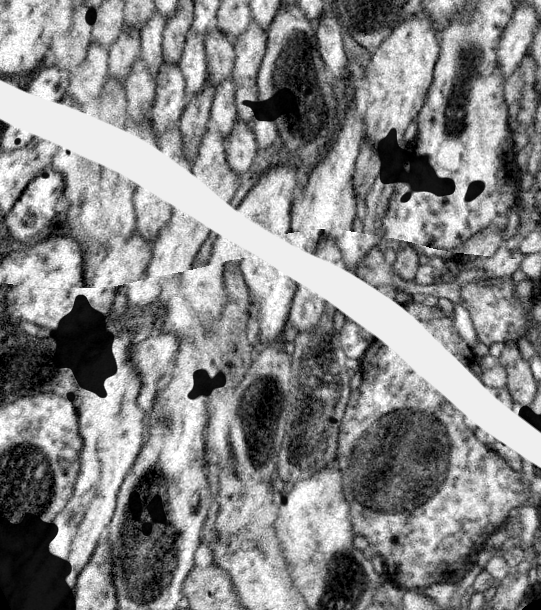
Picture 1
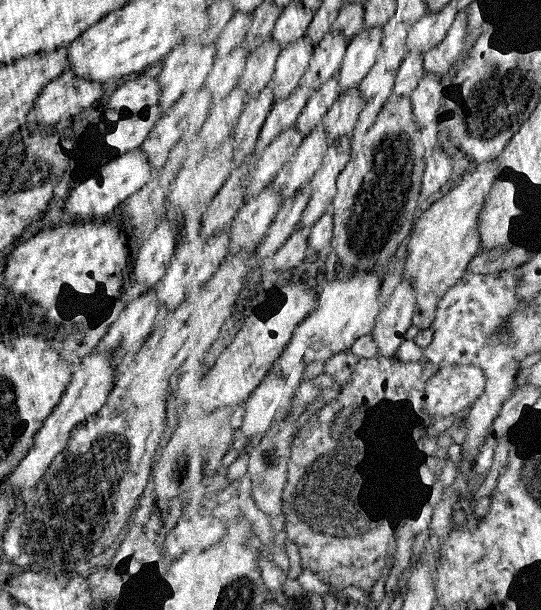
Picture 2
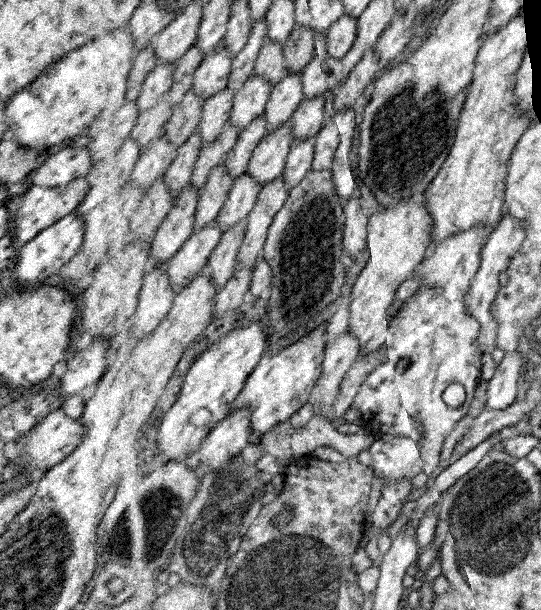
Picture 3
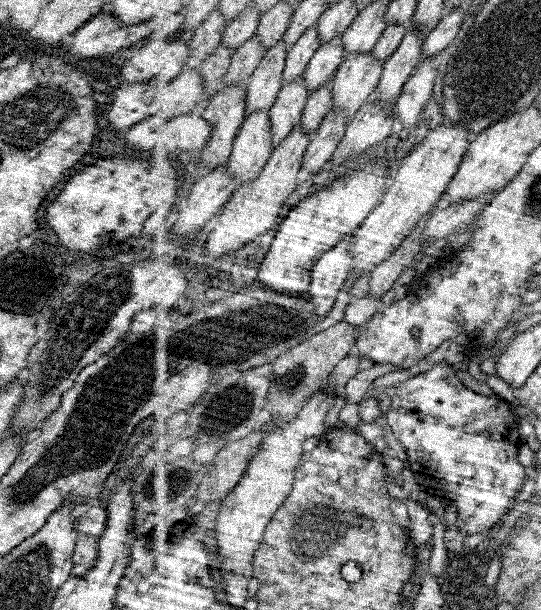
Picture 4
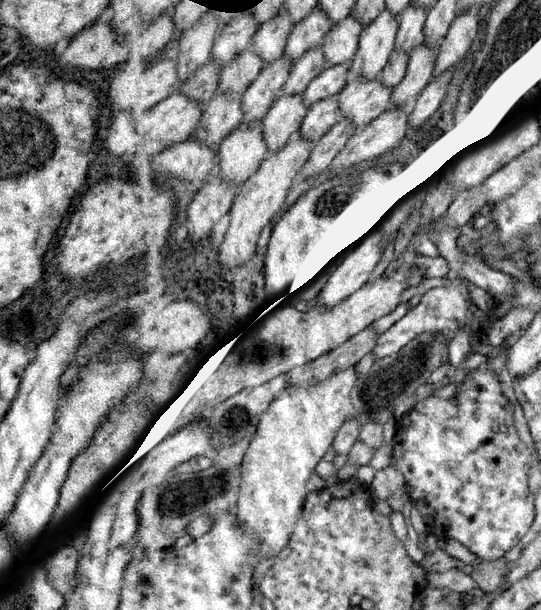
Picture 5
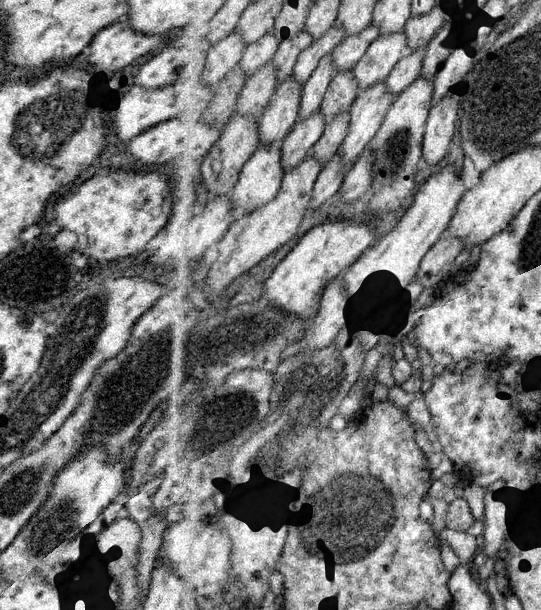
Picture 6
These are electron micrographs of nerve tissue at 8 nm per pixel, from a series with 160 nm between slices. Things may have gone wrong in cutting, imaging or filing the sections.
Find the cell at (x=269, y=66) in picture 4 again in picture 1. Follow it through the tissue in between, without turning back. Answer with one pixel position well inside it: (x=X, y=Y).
(x=170, y=103)

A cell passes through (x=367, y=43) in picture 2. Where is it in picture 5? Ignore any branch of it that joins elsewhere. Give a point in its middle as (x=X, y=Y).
(x=373, y=2)

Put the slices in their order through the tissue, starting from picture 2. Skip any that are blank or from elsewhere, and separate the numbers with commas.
2, 3, 1, 6, 4, 5

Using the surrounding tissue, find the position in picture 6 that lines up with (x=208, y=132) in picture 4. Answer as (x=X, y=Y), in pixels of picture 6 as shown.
(x=237, y=129)

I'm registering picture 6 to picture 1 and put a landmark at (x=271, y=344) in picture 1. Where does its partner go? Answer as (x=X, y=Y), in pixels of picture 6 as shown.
(x=243, y=376)

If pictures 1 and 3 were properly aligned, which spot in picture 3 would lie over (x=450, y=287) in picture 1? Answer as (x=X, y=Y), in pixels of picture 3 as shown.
(x=372, y=454)

